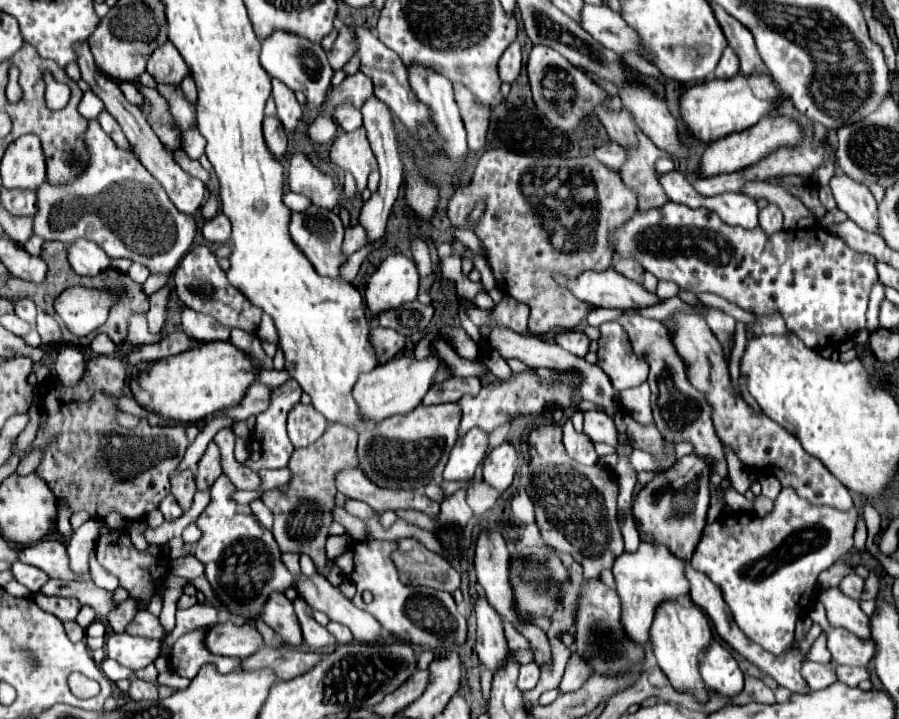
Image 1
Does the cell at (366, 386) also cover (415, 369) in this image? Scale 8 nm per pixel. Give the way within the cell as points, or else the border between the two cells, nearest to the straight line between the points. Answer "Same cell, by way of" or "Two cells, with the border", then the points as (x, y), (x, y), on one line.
Same cell, by way of (393, 387)

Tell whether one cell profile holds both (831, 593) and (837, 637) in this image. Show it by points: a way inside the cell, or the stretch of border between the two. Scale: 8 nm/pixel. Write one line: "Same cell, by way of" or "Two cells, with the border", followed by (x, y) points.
Two cells, with the border (818, 600), (825, 606), (828, 622), (833, 627), (846, 628), (846, 630), (852, 632), (853, 635), (859, 636), (861, 639), (871, 637)

